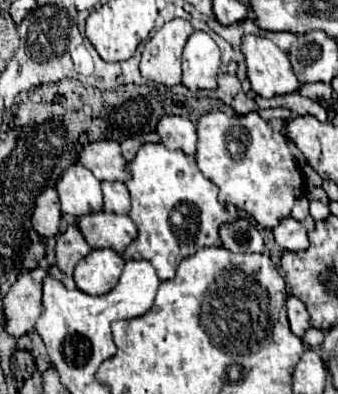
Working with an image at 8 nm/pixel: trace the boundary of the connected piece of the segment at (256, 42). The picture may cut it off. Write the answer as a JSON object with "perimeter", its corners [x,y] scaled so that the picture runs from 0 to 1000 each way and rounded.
{"perimeter":[[[725,89],[713,99],[713,129],[725,140],[743,226],[760,241],[814,246],[885,231],[885,206],[861,180],[849,135],[837,135],[808,104],[760,89]]]}

